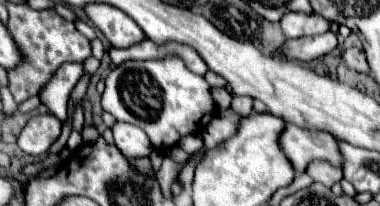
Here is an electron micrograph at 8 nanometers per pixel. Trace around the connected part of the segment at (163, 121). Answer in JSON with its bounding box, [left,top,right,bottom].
[102,59,216,153]

